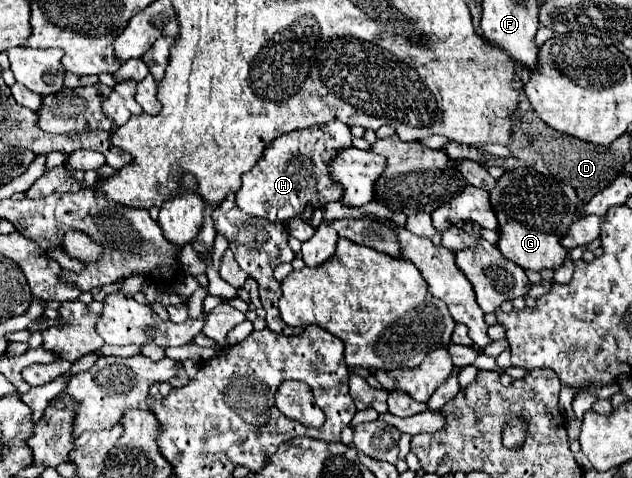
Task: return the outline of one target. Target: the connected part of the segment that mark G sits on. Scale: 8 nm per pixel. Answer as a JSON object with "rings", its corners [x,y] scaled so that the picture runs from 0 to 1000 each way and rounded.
{"rings":[[[835,349],[801,358],[785,379],[785,391],[775,395],[775,429],[791,471],[791,504],[785,508],[791,529],[826,563],[858,567],[886,559],[896,538],[886,500],[911,454],[911,421],[911,400],[889,379],[867,374]]]}

